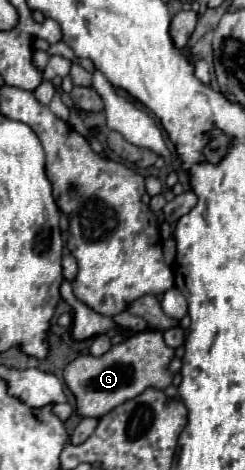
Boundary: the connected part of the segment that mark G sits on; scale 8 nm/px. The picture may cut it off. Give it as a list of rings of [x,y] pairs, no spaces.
[[[143,330],[133,334],[121,344],[115,344],[111,352],[103,356],[79,356],[71,364],[67,364],[63,378],[67,388],[77,398],[77,412],[81,416],[93,416],[101,418],[111,408],[123,404],[123,400],[129,400],[131,396],[137,396],[145,388],[167,388],[173,380],[173,374],[169,372],[169,362],[173,358],[173,348],[169,348],[163,342],[163,334],[155,330]]]

